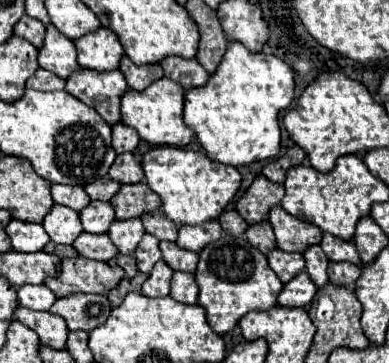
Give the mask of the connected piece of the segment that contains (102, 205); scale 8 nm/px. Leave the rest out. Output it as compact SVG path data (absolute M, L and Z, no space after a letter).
M89 202L79 212L79 216L85 232L93 234L105 234L109 230L109 224L115 220L115 212L109 202Z

